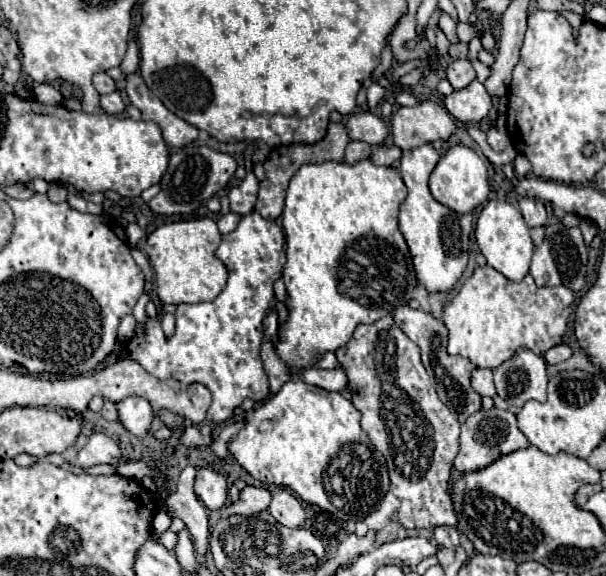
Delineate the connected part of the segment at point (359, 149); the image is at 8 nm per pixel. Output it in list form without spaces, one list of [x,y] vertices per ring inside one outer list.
[[[351,141],[345,149],[345,163],[353,165],[357,161],[363,161],[363,159],[369,159],[371,155],[371,147],[363,141]]]

